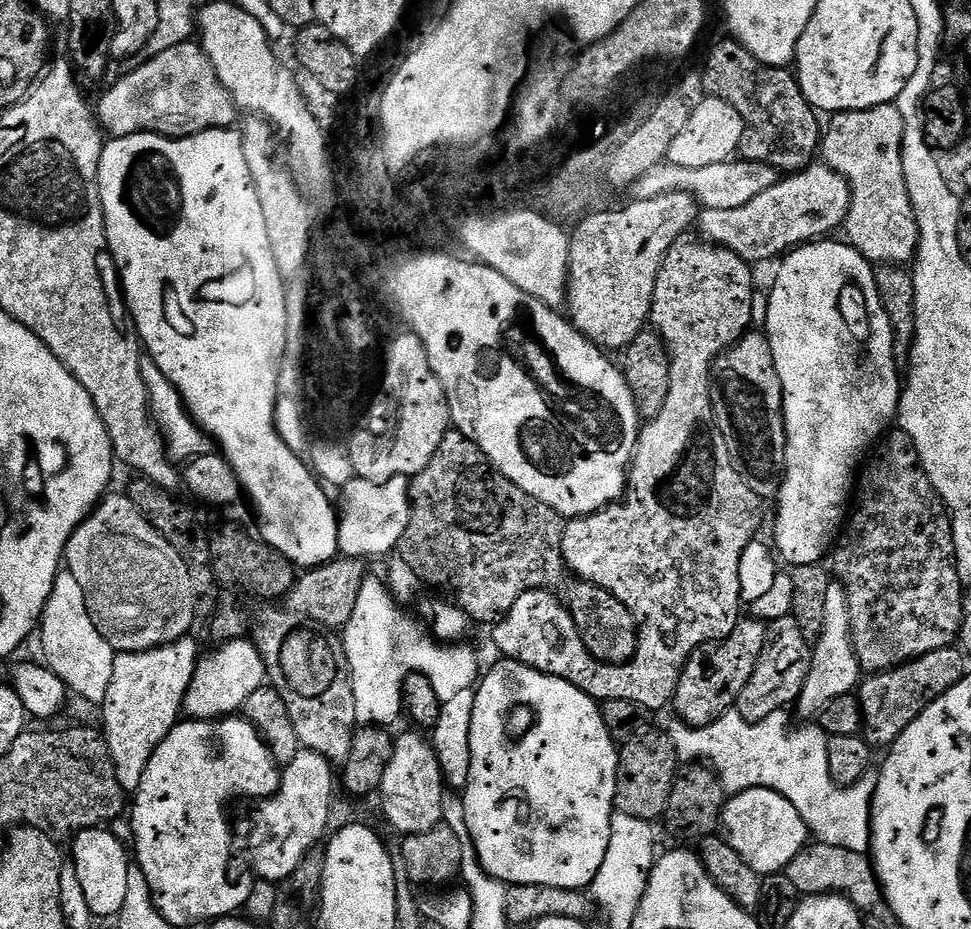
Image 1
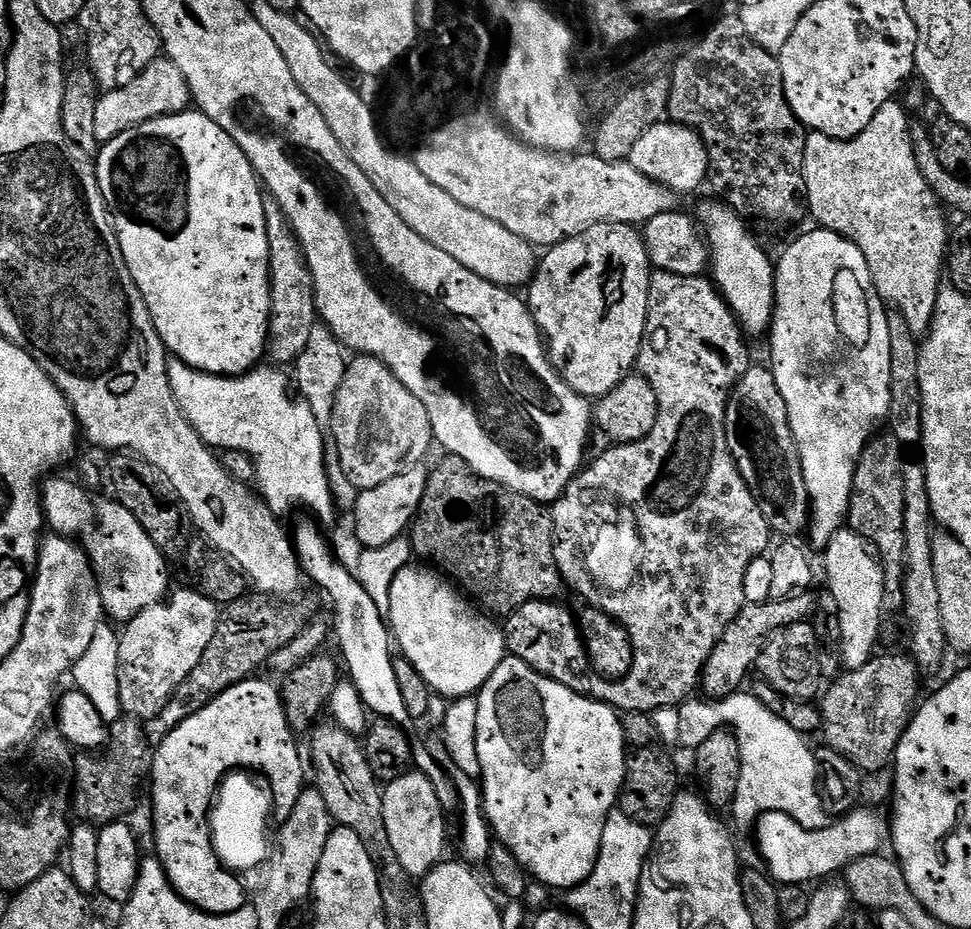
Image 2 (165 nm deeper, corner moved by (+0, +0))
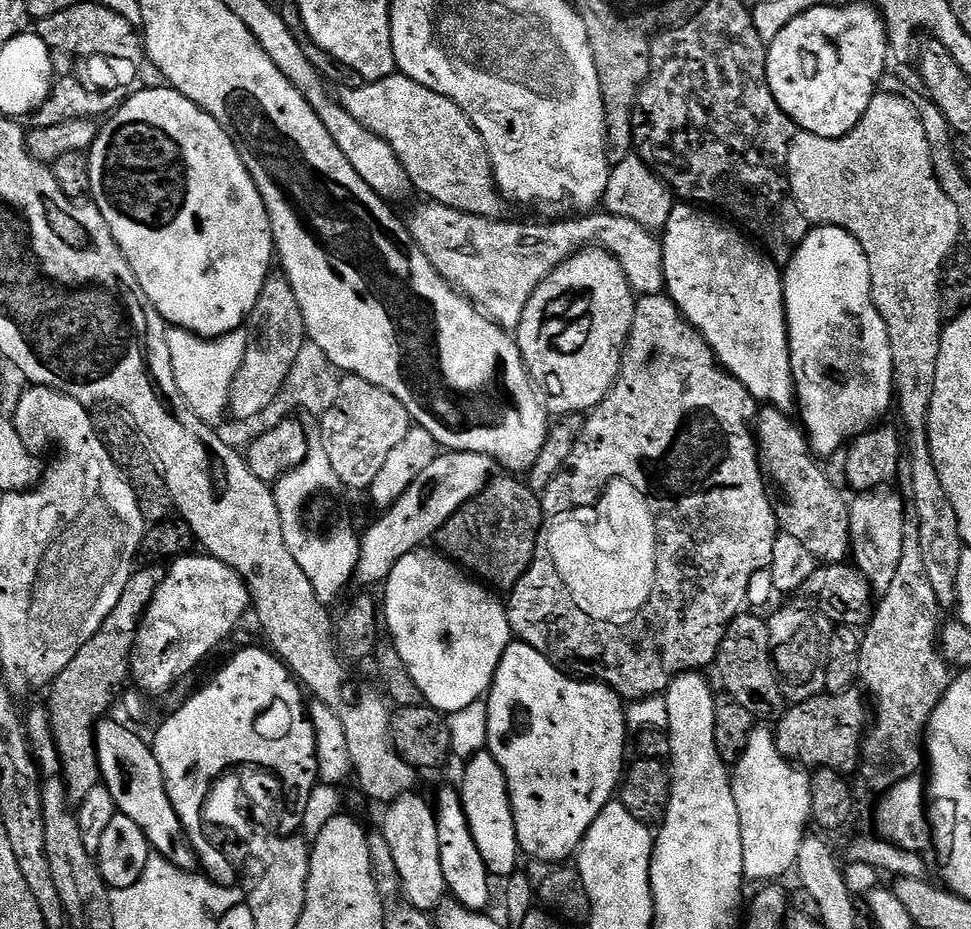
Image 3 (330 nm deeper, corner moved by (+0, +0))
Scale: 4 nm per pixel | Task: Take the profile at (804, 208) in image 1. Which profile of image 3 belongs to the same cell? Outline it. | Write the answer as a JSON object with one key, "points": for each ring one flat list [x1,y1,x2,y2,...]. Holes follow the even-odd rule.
{"points":[[420,202,416,209,412,212,412,217,407,217,406,223,408,225,408,233,412,235,412,240,419,246,422,254,430,260,430,266,434,266,434,270,439,274,446,283,451,284,461,296,468,297,481,312,484,313,488,319,493,320,498,327,505,330,515,330,520,324,522,318,522,310,526,310,526,302,530,302,530,298,534,294,534,290,538,290,540,283,548,277,551,272,560,264,566,263,575,252,579,252,581,248,595,246,597,248,604,248,610,253,616,261,622,266,622,270,626,274,626,278,630,282,633,293,637,297,641,296,658,296,664,292,664,267,662,266,662,250,660,249,660,240,657,239,653,233,649,232,647,228,638,226,638,222,630,222,630,218,622,218,618,214,607,210,592,210,587,214,572,214,569,220,556,220,553,224,511,224,505,218,493,218,490,216,475,216,469,212,462,210,454,210,445,204,438,204,435,202]]}

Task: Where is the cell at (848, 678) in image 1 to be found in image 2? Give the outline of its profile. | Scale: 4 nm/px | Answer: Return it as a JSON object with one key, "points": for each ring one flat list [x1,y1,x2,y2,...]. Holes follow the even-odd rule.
{"points":[[845,526,830,538,827,548,823,549,824,572,828,575,827,595,838,602,838,622,842,622,842,662,844,668,851,670,866,666,877,655,876,643,880,640,880,619,884,616,884,568,881,557,874,551,873,545,859,532,853,532]]}

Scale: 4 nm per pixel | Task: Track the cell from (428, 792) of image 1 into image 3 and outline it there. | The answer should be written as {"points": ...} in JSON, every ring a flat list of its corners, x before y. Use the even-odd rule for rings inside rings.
{"points":[[416,794,399,796,387,805,384,812,382,831,394,854,398,866,398,878,402,878,404,897,418,910,431,913,439,909,446,896,441,859,438,850,438,826,433,805]]}

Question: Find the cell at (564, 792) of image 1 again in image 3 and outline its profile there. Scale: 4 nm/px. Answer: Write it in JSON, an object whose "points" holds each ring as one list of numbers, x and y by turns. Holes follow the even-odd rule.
{"points":[[513,642,502,654,492,687,486,693,487,751,497,760,508,783,519,851,525,857,545,860,548,866,567,861,564,859,579,849,594,818,598,818,617,795,626,771,624,747,630,744,626,704,622,697,602,683,588,678,575,680,556,668,559,667,538,650]]}

